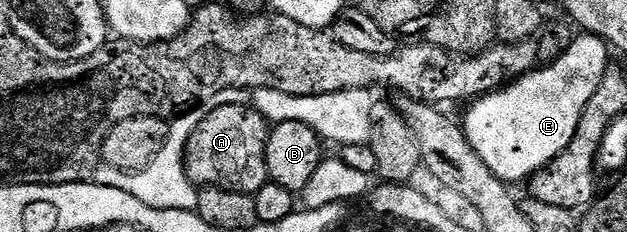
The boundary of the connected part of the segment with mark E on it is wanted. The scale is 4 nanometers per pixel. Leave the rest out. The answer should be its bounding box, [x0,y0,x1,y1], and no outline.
[462,33,610,182]

